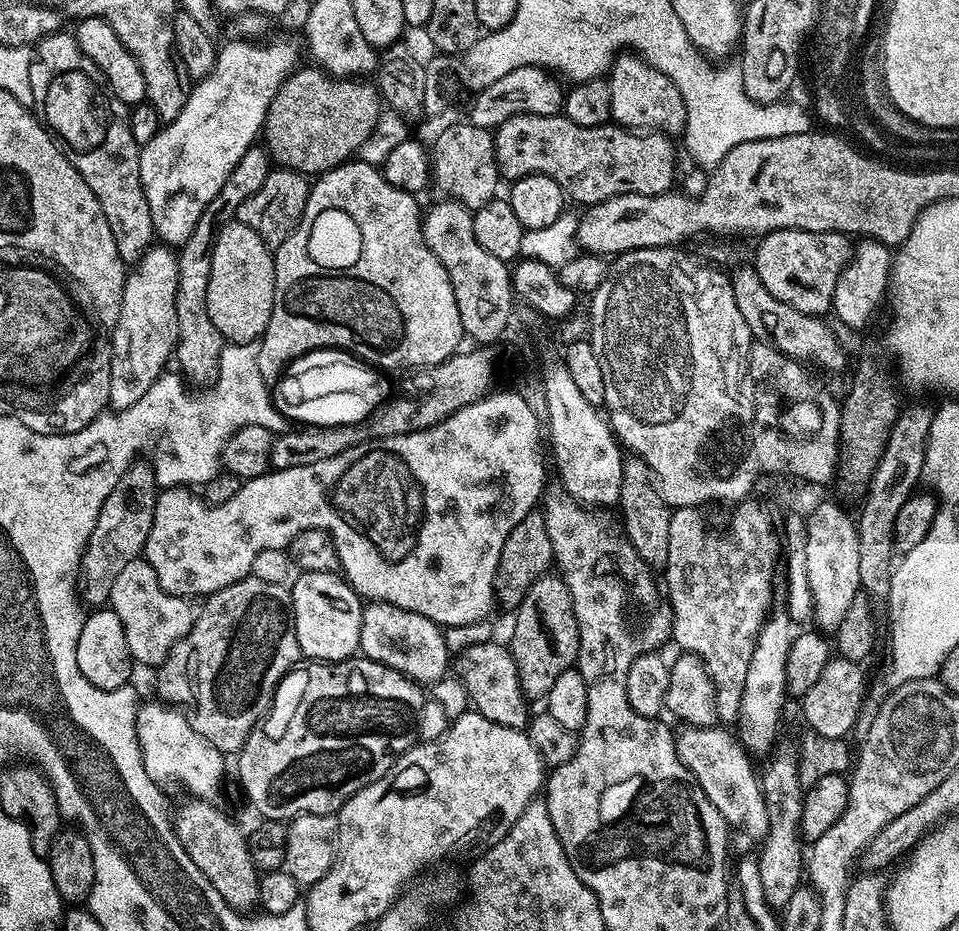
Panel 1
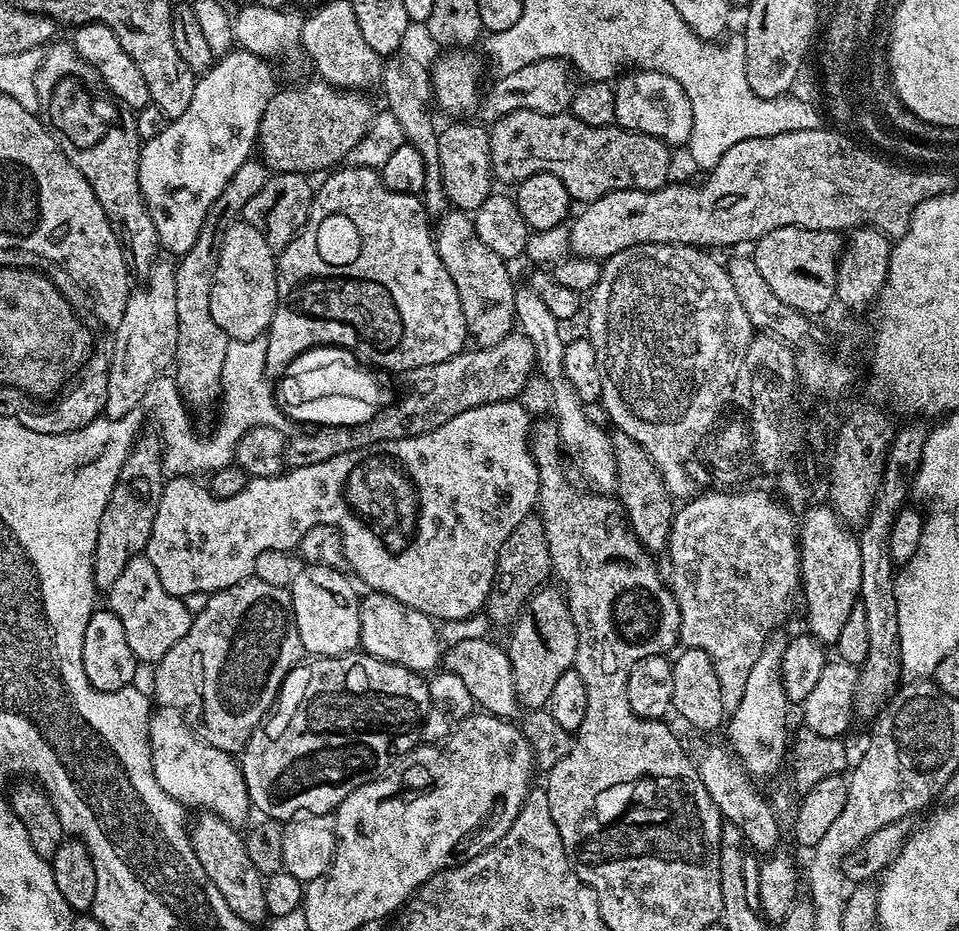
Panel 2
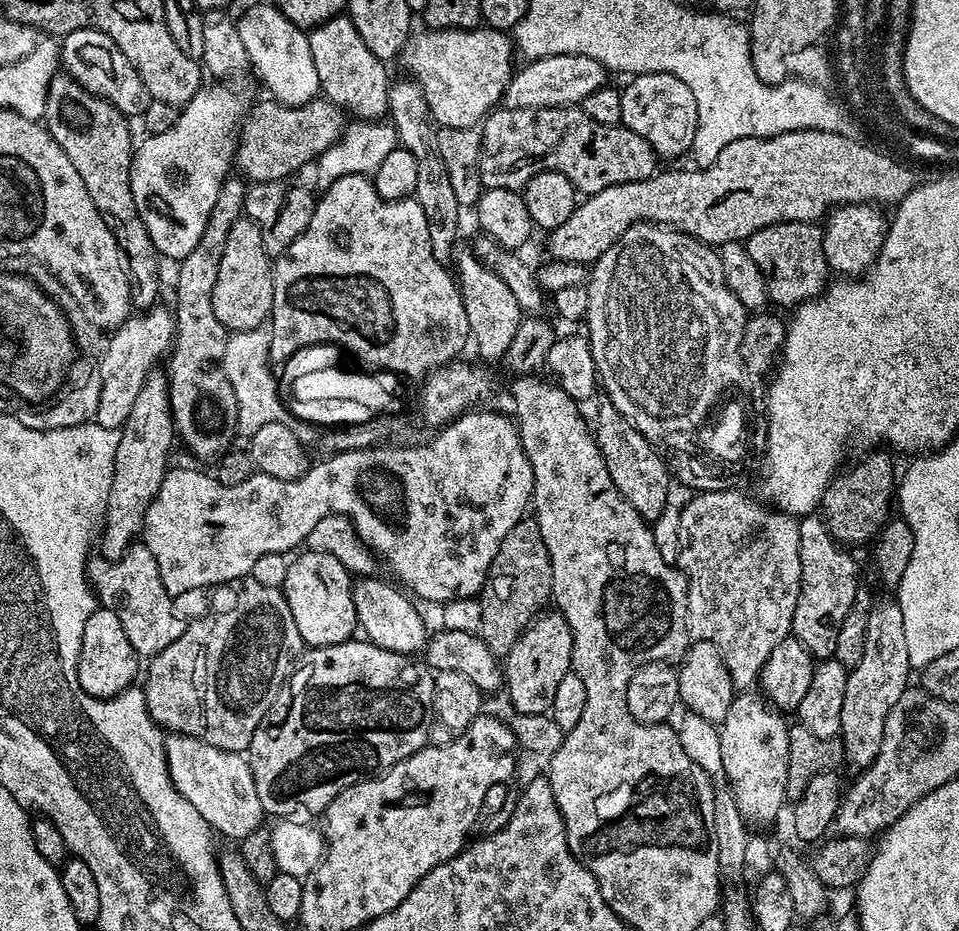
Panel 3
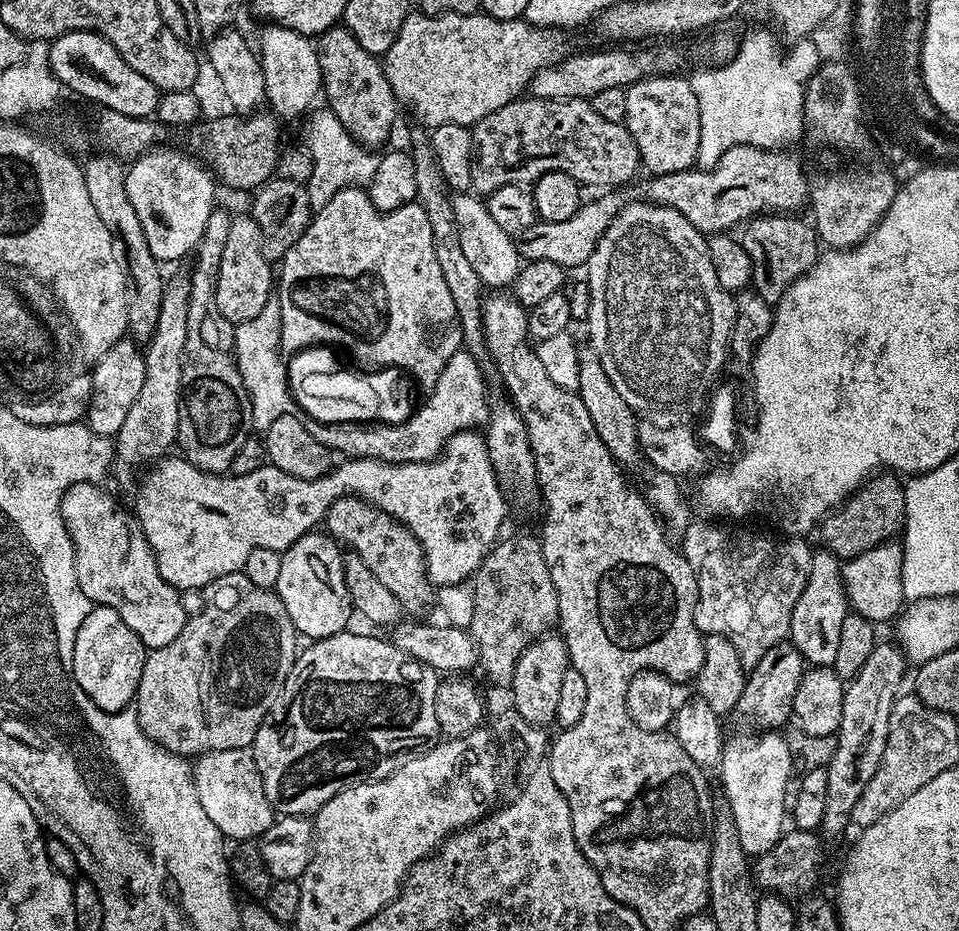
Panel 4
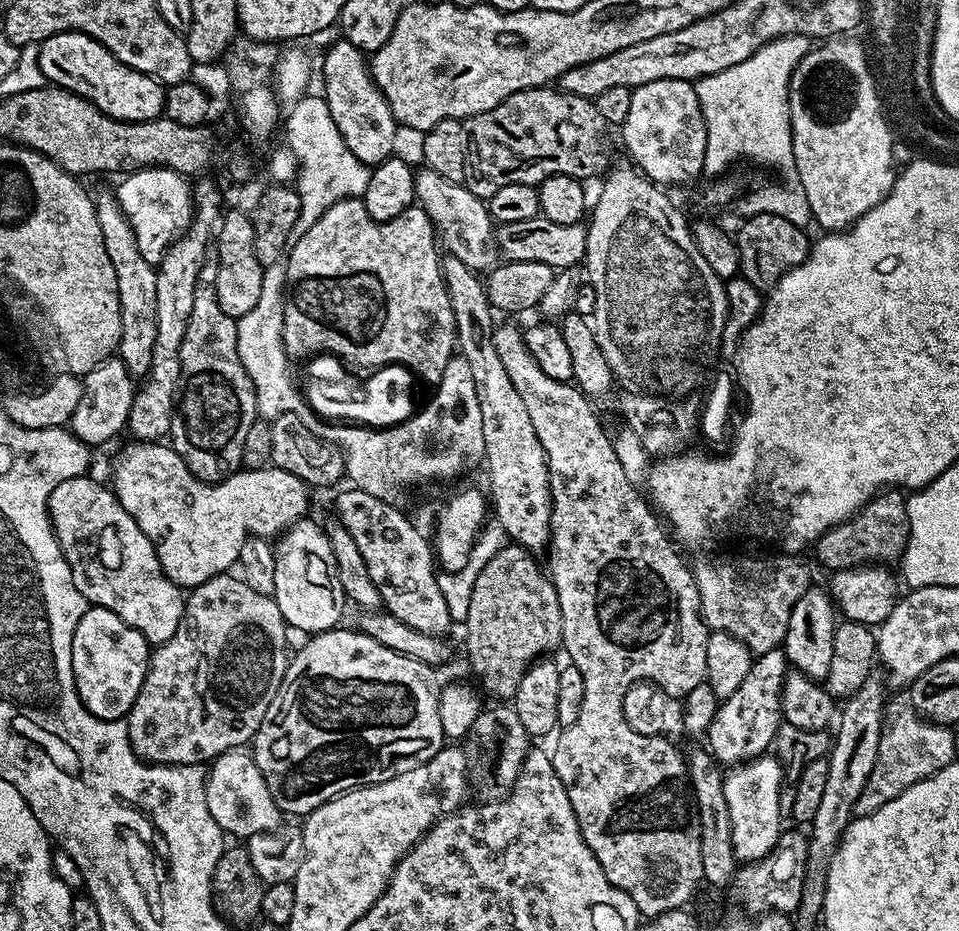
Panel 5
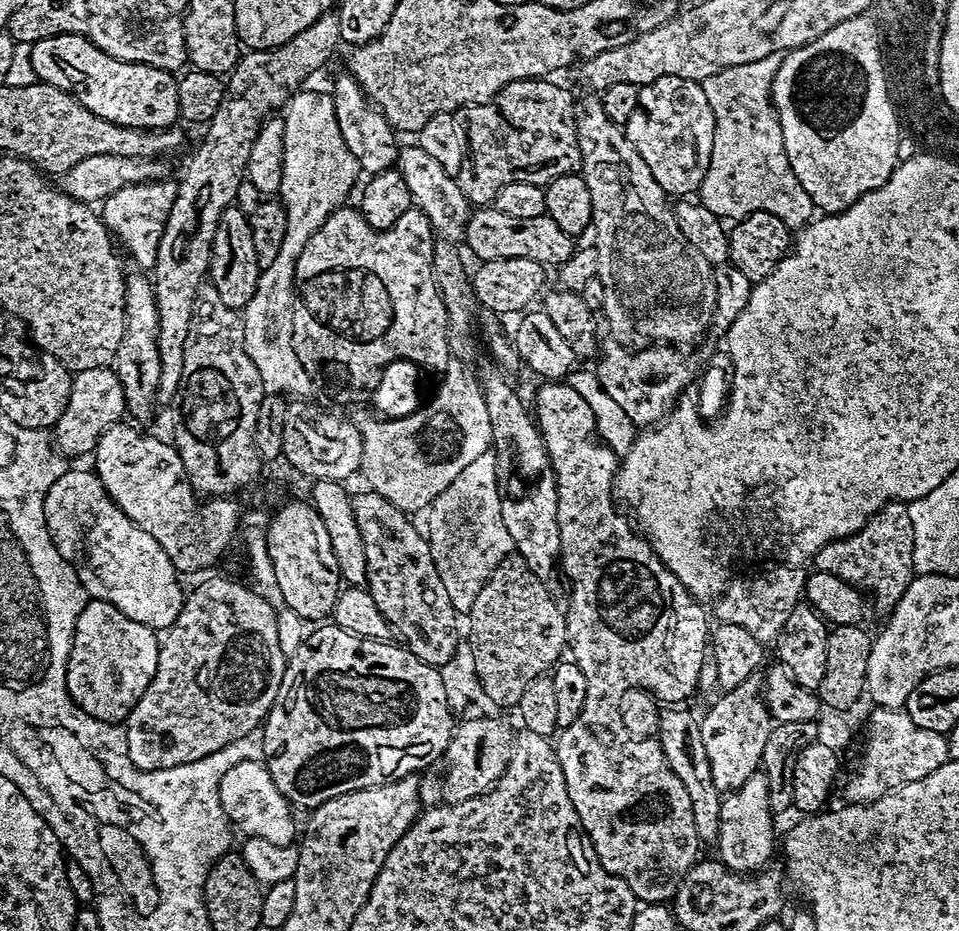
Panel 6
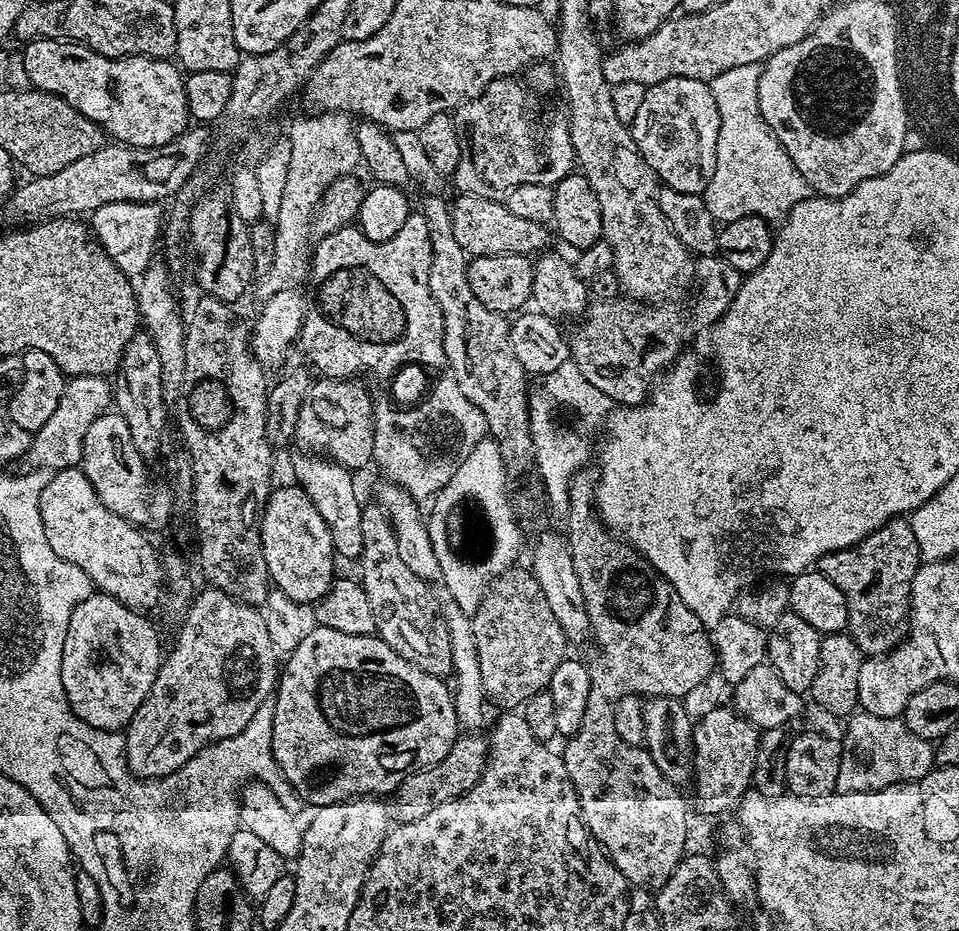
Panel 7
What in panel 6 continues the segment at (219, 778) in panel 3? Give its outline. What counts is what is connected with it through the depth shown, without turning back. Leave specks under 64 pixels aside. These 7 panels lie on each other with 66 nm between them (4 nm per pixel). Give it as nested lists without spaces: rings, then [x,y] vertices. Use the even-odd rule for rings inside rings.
[[[247,760],[232,766],[223,775],[222,782],[219,784],[219,800],[231,825],[244,832],[245,837],[262,837],[276,846],[295,843],[298,824],[296,828],[292,818],[292,806],[274,785],[268,769],[261,761]]]

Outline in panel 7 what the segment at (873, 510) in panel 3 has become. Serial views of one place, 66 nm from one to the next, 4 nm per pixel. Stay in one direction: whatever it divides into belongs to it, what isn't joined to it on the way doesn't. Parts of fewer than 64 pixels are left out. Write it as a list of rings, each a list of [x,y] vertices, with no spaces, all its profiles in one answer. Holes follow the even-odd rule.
[[[911,519],[888,520],[854,546],[821,558],[818,571],[846,598],[847,633],[865,657],[883,656],[897,648],[910,632],[912,583],[922,561]]]

